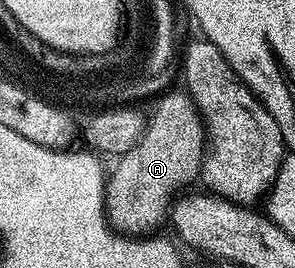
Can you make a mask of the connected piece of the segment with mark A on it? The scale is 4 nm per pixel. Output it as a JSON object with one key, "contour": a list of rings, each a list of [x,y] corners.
{"contour":[[[169,91],[160,98],[161,101],[153,109],[153,114],[148,114],[145,132],[141,134],[141,140],[131,151],[122,153],[116,158],[117,165],[107,177],[107,213],[112,222],[127,235],[143,235],[153,231],[161,220],[166,220],[174,200],[175,192],[182,190],[201,176],[201,167],[205,163],[207,152],[207,121],[202,110],[188,92],[173,93]]]}

